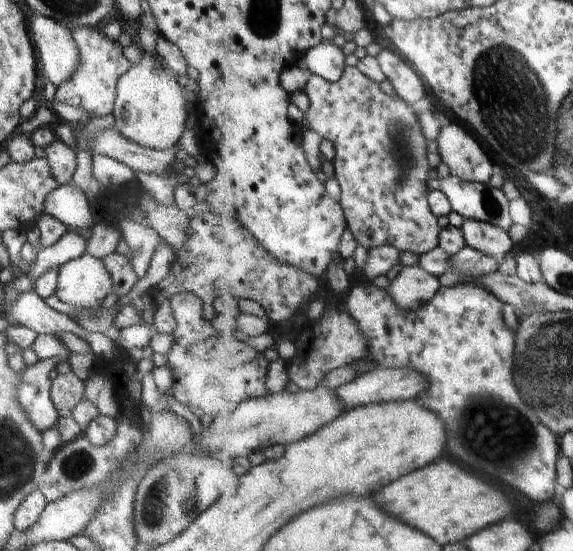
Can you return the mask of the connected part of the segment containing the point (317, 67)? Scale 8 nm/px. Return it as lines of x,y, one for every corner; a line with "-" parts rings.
324,41
318,47
310,48
303,60
308,64
310,74
323,76
325,80
338,83
346,74
347,56
342,48

